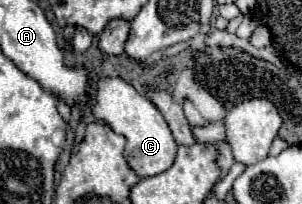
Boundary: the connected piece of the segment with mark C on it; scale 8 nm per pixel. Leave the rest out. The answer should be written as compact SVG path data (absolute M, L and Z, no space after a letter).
M122 78L98 80L94 94L96 94L94 104L92 104L94 116L108 122L116 134L126 136L128 142L126 142L124 156L126 156L128 164L132 166L132 170L140 178L156 176L174 164L178 144L174 142L172 132L170 132L164 116L158 112L158 108L146 96L140 96Z

